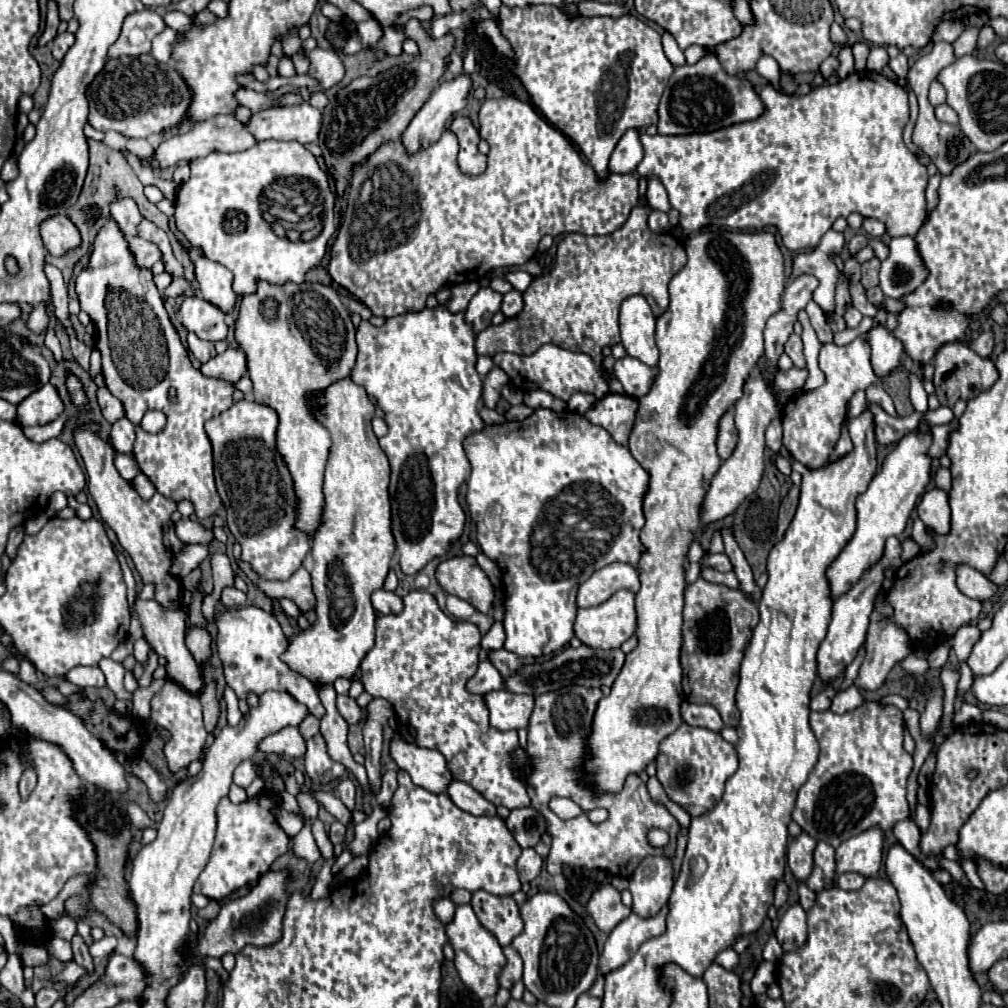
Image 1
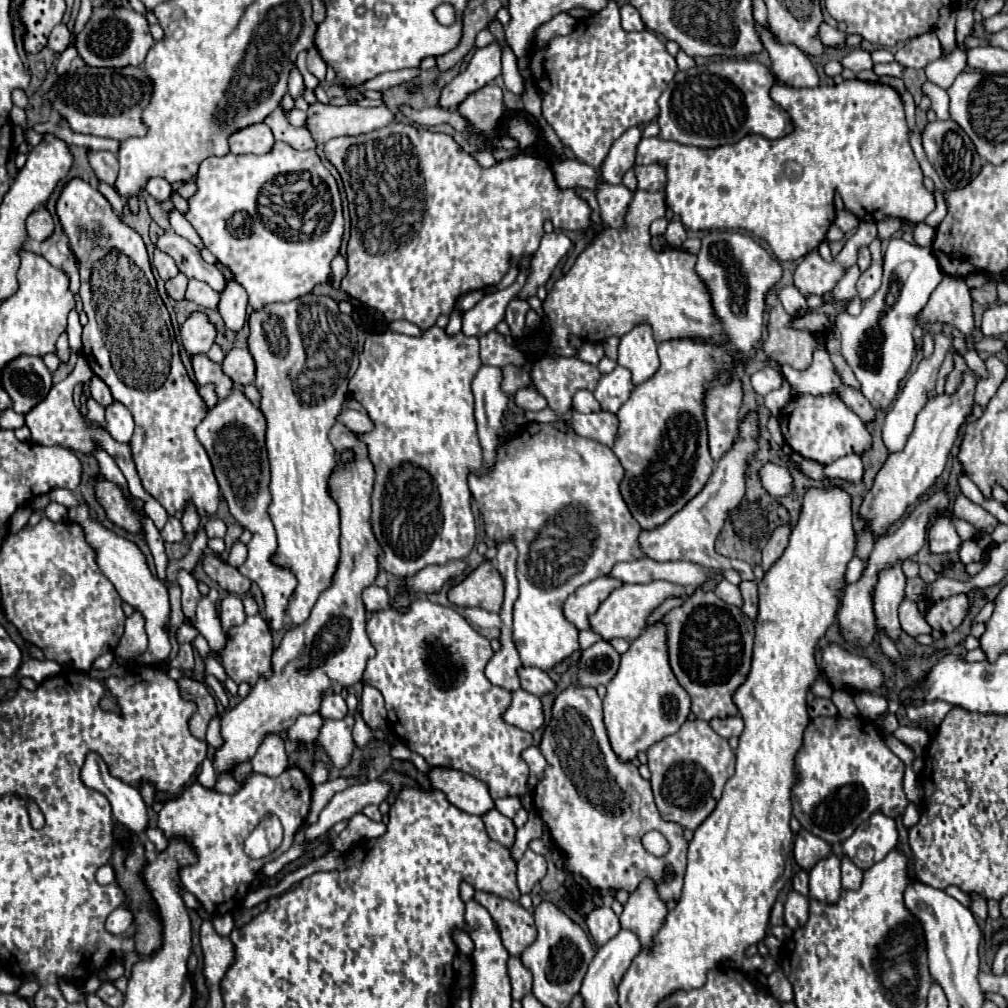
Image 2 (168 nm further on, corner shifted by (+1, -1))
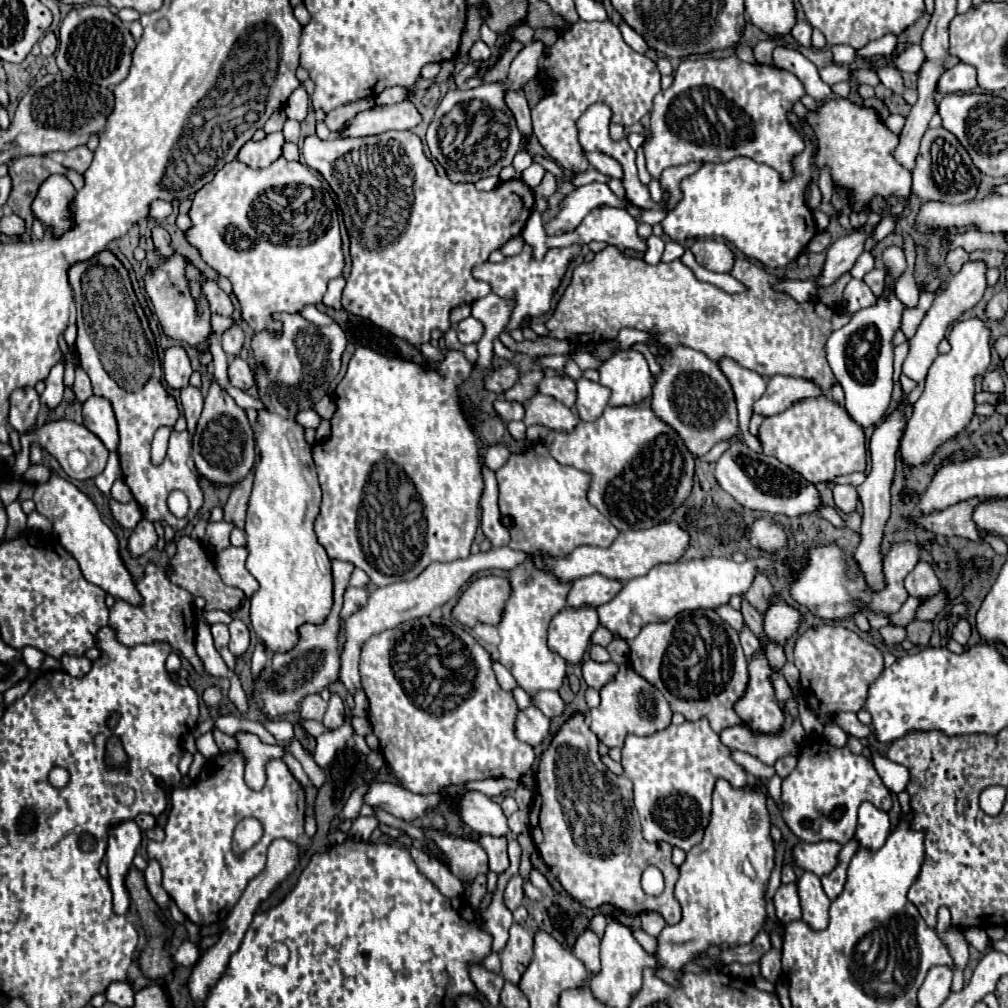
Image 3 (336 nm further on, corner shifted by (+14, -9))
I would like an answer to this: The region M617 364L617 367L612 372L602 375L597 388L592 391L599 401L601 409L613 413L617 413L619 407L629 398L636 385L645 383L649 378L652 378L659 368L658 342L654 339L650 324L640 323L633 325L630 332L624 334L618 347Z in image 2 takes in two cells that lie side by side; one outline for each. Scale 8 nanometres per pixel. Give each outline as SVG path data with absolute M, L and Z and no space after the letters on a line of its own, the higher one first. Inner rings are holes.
M648 323L633 325L620 339L617 364L631 371L635 385L654 376L660 365L658 342Z
M617 365L612 372L602 375L597 388L592 393L599 401L601 409L617 413L635 387L631 371Z

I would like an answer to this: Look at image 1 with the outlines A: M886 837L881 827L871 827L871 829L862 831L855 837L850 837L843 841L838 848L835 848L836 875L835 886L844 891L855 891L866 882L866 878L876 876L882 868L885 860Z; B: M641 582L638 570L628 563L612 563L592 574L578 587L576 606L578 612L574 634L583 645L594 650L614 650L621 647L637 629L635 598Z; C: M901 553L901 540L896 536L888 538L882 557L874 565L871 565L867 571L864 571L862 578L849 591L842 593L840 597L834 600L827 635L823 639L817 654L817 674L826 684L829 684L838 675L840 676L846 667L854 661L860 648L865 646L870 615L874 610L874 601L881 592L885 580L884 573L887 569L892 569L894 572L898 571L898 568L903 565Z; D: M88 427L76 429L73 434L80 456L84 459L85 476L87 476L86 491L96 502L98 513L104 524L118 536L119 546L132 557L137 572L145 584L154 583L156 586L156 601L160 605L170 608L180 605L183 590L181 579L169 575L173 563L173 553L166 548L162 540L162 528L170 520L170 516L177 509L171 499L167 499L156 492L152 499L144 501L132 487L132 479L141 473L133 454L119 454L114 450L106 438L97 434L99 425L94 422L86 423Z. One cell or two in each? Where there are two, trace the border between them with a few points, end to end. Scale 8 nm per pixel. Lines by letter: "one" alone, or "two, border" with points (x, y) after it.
A: two, border (837, 876), (843, 871), (855, 871), (865, 878)
B: two, border (634, 594), (628, 589), (620, 588), (598, 604), (579, 608)
C: one
D: two, border (112, 448), (113, 465), (117, 472), (130, 484)

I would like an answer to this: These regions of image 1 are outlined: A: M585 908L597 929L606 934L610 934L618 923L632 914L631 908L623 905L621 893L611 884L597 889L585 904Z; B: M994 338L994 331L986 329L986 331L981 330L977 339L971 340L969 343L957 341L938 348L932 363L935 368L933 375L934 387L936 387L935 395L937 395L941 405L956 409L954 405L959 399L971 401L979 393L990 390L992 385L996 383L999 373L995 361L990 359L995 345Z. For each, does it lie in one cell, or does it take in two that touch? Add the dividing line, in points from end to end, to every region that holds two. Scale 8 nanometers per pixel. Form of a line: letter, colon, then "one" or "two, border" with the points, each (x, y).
A: one
B: two, border (968, 343), (970, 347), (983, 357), (989, 358)

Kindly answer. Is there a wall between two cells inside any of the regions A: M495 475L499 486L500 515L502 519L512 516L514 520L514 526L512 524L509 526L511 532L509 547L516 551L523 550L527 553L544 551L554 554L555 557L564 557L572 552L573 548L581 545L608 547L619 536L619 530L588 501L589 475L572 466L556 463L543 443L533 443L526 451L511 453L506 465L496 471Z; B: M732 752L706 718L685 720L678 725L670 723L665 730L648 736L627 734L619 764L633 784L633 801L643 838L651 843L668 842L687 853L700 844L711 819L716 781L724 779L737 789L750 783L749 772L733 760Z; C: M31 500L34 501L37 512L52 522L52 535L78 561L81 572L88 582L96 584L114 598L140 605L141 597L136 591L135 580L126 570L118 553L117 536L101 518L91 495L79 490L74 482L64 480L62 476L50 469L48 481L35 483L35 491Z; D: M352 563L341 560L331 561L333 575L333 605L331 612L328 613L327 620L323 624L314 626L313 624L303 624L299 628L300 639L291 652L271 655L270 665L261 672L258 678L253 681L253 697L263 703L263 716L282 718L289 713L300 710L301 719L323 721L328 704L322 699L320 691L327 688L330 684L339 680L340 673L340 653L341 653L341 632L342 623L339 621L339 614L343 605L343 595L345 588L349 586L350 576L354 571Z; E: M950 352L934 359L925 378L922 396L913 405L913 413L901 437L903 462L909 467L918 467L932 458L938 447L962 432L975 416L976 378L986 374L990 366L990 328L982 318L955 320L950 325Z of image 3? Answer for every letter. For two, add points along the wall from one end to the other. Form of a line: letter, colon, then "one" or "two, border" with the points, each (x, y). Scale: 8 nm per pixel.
A: one
B: one
C: one
D: two, border (319, 693), (312, 692), (306, 695), (298, 703), (299, 708)
E: one

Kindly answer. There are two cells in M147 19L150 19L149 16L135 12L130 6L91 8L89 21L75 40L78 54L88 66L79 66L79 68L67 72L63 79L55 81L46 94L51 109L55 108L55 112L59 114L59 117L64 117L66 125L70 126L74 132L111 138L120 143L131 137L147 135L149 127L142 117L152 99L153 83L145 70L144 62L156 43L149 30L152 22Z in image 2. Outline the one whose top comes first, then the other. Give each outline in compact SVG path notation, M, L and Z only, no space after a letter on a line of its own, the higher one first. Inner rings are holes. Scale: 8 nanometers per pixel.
M95 7L85 29L75 40L79 56L85 64L93 67L121 68L122 66L142 66L151 48L156 43L149 27L149 16L139 14L133 8Z
M79 66L71 72L67 72L63 79L55 81L46 99L50 103L51 109L55 108L55 112L59 117L64 117L66 125L70 126L74 132L81 134L91 134L118 140L124 142L131 137L145 137L149 131L149 127L143 121L143 112L148 108L150 99L153 95L153 83L148 76L148 72L142 66L122 66L121 68L105 68L93 66Z

